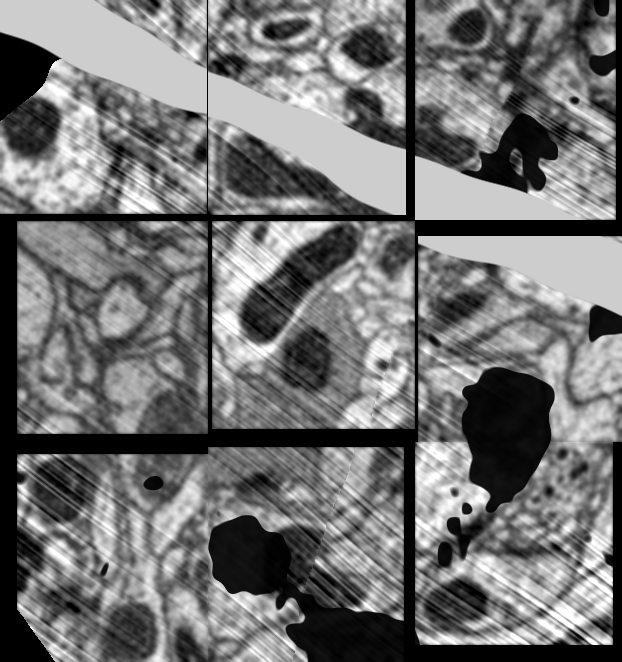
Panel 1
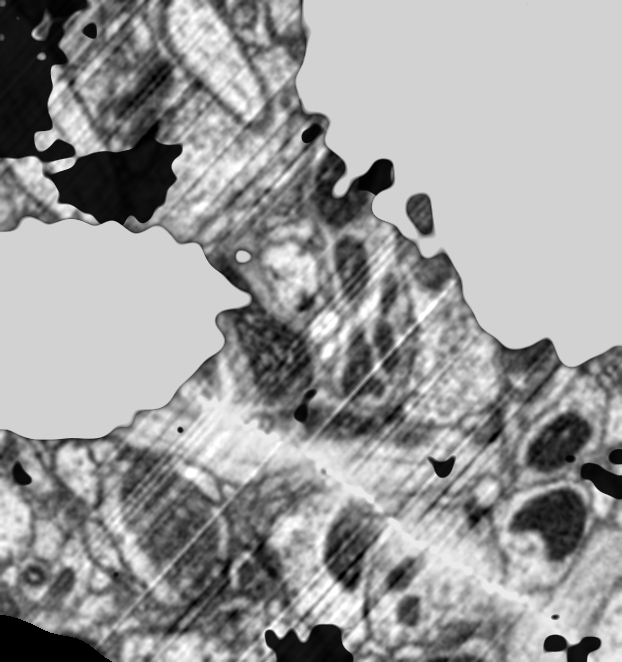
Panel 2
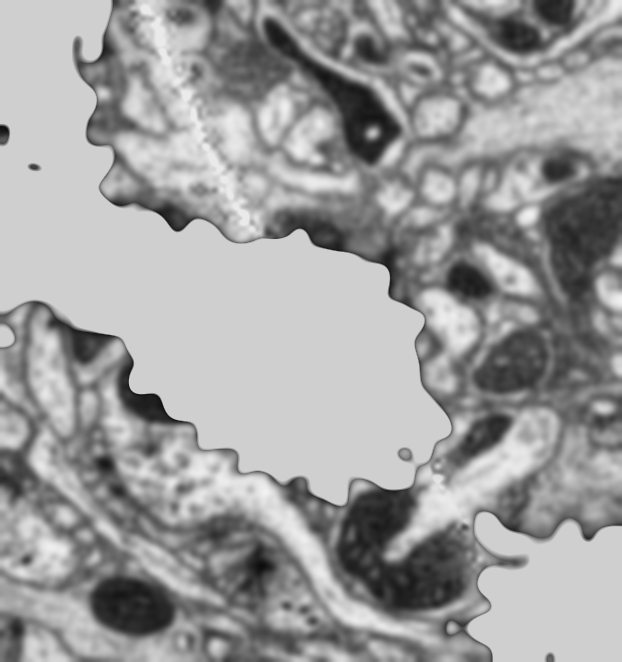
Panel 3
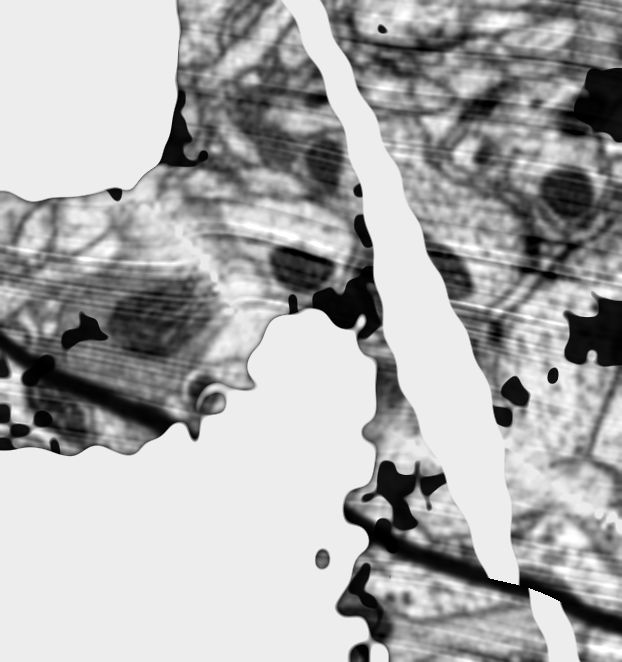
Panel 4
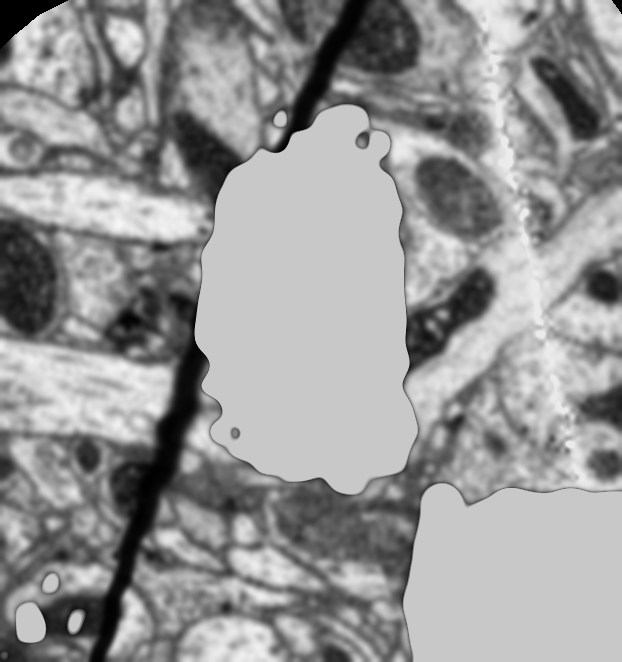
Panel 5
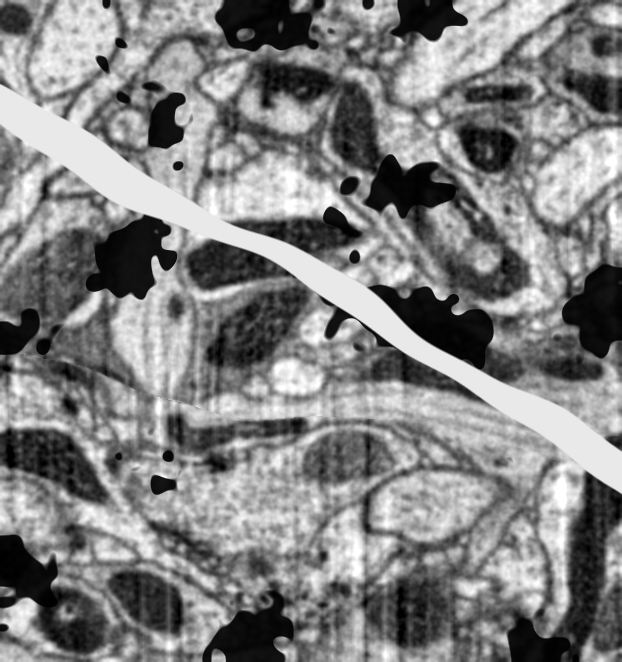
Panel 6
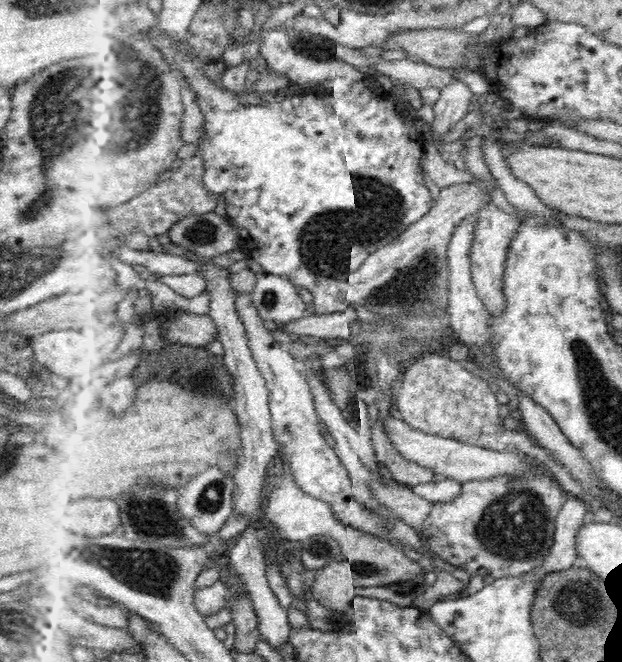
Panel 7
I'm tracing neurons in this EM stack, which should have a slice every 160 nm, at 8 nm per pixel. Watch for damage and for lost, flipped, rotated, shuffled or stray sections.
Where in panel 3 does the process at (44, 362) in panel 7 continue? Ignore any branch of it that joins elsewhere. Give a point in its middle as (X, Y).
(457, 328)

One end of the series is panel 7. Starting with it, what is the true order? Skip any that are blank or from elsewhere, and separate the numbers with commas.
7, 3, 4, 1, 6, 2, 5

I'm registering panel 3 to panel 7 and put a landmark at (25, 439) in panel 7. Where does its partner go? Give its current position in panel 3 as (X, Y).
(486, 216)

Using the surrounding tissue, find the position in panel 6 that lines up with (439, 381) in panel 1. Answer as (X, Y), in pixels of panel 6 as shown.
(358, 400)

